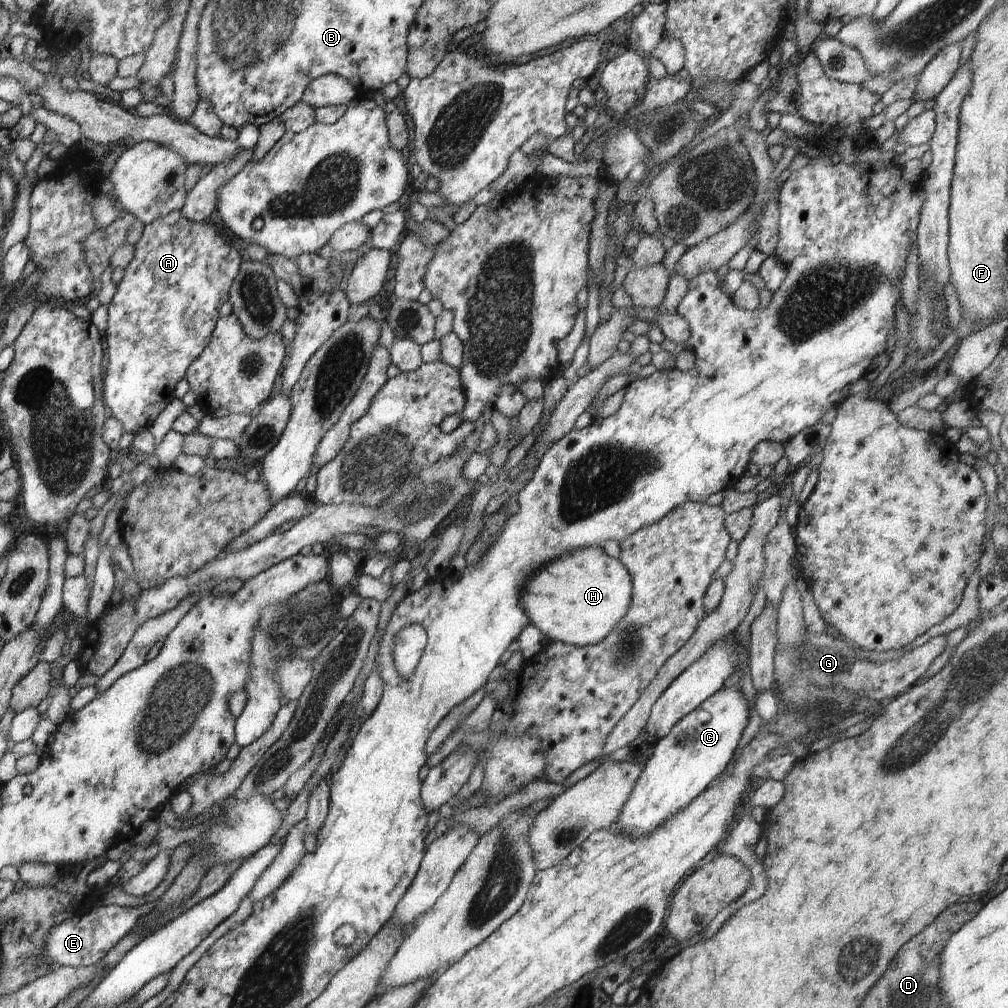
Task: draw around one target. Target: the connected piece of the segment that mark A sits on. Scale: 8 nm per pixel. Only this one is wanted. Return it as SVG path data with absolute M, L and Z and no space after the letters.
M174 211L166 216L156 219L149 225L145 226L143 235L135 244L136 250L134 258L130 264L124 269L122 282L116 283L116 292L109 304L107 330L104 337L104 346L106 348L105 362L108 364L106 373L103 377L103 403L107 406L109 416L114 417L119 423L122 423L125 432L136 434L143 429L149 428L158 418L158 414L174 400L174 389L179 380L185 378L187 368L200 356L200 353L206 348L210 342L212 331L215 329L217 318L219 317L219 308L222 303L229 300L229 290L232 286L234 278L238 274L241 258L238 250L230 244L226 244L222 237L215 230L214 226L204 222L195 223L189 221L181 211Z

